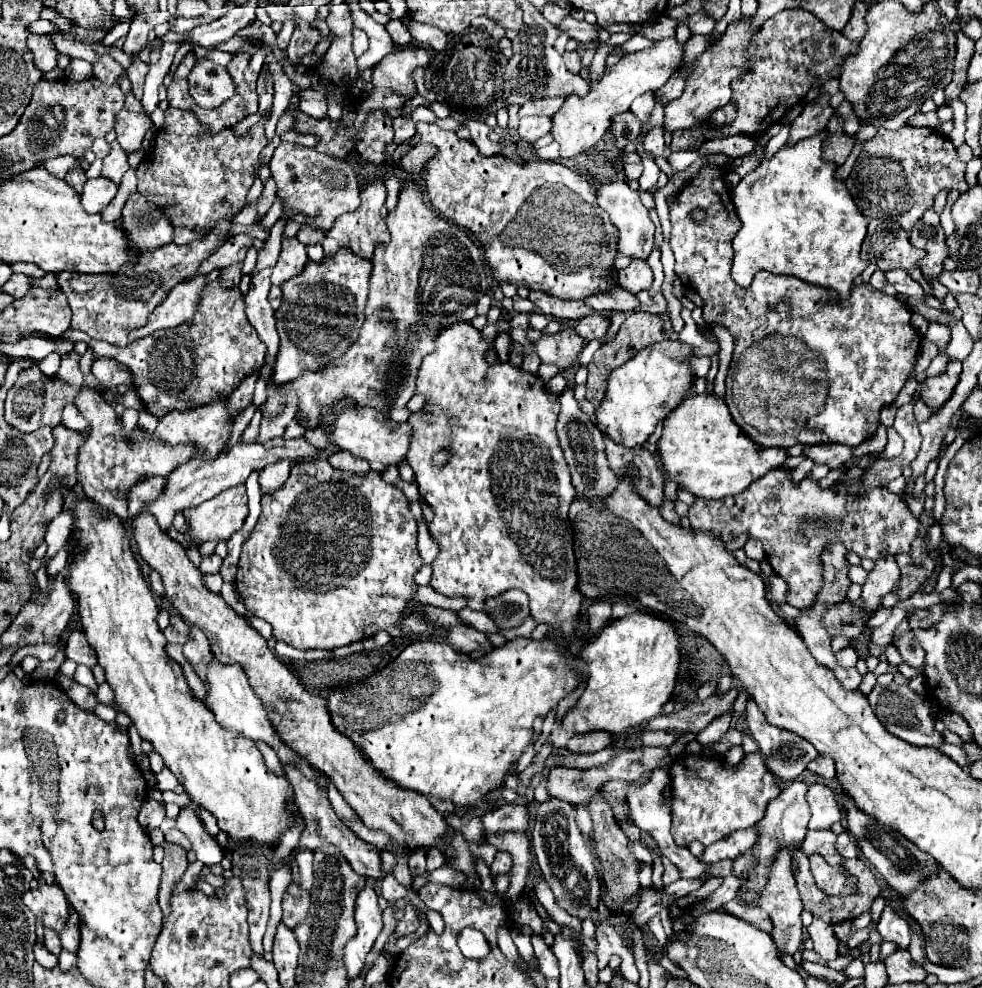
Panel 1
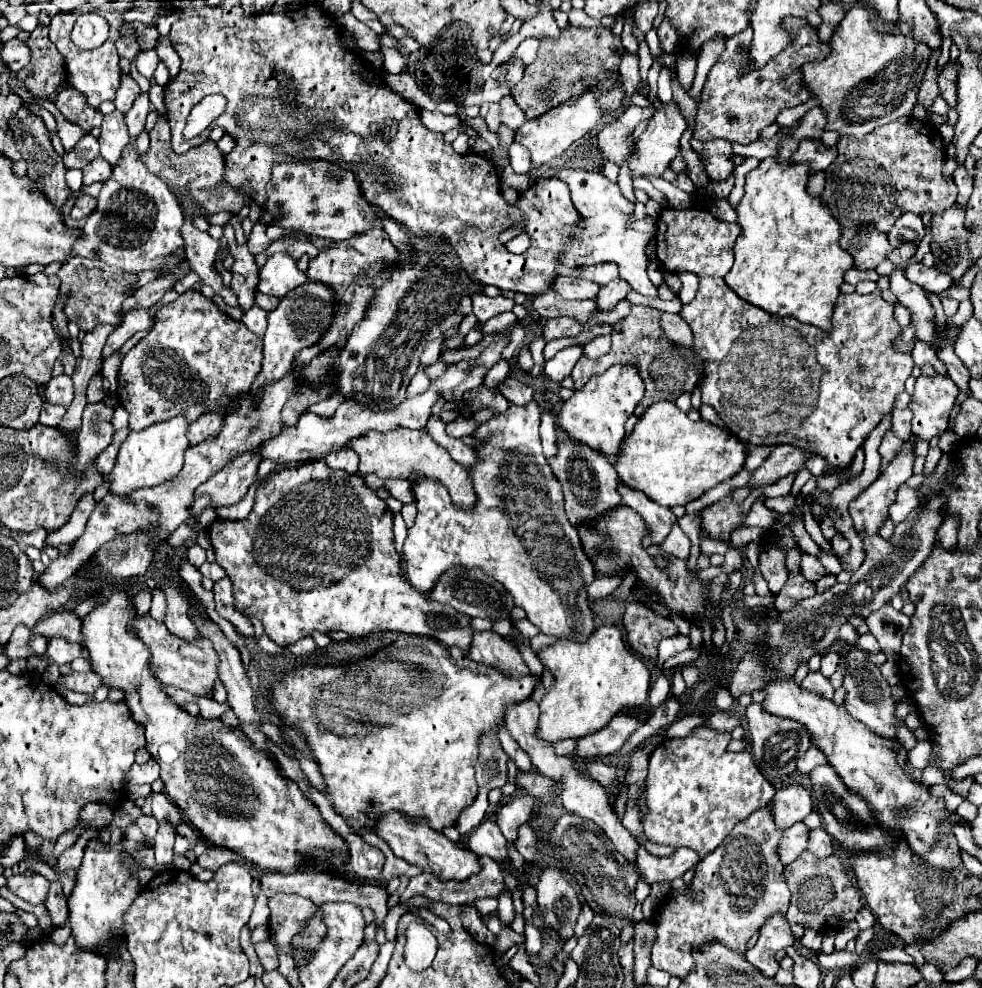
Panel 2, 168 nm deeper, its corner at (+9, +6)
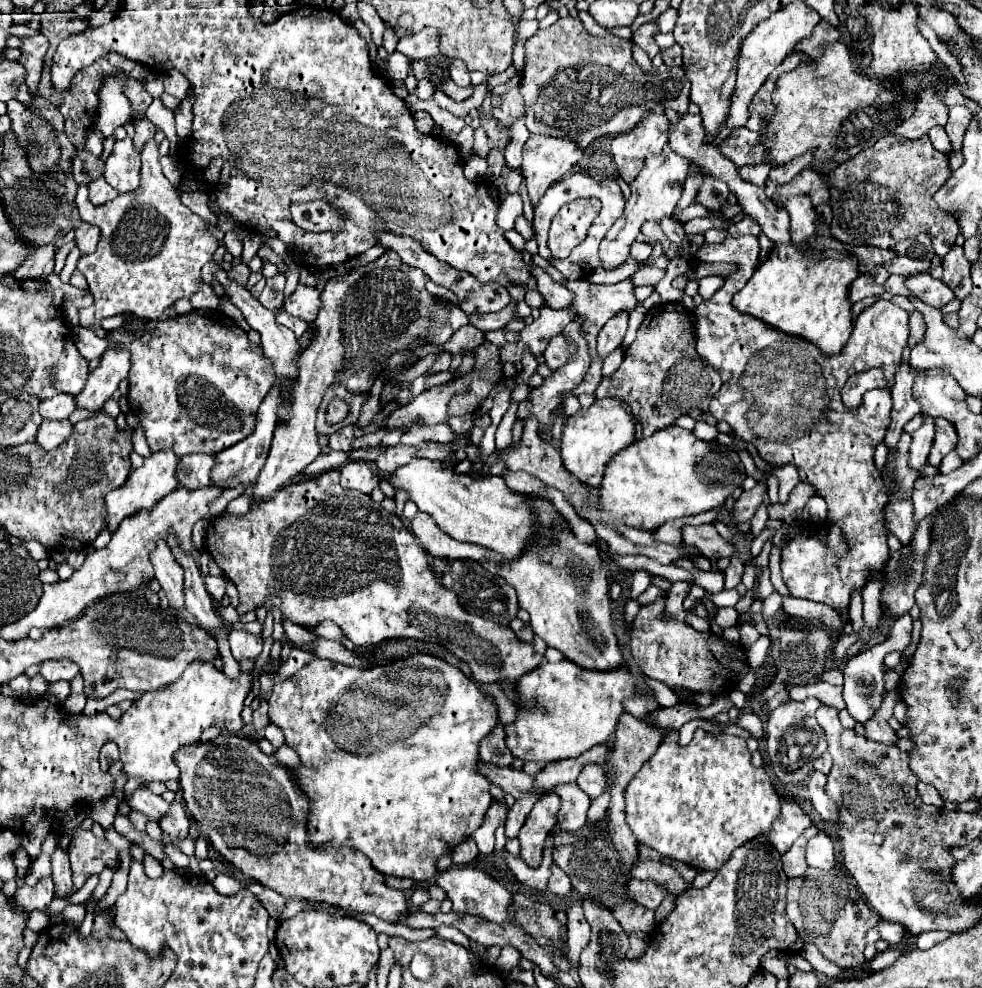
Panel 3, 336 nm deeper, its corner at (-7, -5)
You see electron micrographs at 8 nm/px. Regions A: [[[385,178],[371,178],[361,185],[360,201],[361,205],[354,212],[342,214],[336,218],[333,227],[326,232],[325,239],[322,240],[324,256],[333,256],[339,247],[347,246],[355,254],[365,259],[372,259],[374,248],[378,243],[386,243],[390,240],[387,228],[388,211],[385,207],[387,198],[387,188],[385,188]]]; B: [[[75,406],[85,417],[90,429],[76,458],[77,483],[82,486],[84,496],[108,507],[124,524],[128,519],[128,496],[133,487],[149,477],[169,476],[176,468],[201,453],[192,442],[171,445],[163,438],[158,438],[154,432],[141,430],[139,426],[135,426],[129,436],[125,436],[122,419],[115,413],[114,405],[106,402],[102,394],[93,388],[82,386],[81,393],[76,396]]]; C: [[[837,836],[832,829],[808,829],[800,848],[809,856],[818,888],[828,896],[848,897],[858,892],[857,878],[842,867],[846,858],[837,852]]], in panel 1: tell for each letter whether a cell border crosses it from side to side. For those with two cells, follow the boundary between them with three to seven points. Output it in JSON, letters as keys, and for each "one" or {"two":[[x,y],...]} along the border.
{"A":"one","B":"one","C":{"two":[[809,856],[817,852],[828,863],[841,866]]}}

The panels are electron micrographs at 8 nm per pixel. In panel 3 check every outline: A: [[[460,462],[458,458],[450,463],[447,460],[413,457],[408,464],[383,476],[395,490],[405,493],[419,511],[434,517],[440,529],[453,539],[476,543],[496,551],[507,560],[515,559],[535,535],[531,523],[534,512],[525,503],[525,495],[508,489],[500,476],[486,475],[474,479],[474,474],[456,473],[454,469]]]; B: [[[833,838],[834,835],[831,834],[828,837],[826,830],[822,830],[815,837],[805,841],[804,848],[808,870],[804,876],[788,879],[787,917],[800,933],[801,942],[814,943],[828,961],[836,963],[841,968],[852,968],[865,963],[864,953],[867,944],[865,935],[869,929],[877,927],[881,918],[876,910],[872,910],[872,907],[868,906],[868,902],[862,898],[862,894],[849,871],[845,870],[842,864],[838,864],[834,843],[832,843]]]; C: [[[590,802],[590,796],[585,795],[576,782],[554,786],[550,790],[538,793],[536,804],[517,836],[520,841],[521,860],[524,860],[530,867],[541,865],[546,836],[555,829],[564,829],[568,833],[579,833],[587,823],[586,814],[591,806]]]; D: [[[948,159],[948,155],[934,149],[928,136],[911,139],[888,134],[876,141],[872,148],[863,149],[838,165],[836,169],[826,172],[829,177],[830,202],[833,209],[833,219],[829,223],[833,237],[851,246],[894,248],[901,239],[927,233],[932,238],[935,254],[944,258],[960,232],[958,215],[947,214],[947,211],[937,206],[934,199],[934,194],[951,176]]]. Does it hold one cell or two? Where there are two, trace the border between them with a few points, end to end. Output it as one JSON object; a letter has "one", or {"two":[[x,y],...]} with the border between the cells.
{"A":"one","B":{"two":[[838,865],[828,871],[808,866]]},"C":{"two":[[538,797],[549,792],[553,792],[557,797],[559,803],[556,814],[557,828]]},"D":"one"}

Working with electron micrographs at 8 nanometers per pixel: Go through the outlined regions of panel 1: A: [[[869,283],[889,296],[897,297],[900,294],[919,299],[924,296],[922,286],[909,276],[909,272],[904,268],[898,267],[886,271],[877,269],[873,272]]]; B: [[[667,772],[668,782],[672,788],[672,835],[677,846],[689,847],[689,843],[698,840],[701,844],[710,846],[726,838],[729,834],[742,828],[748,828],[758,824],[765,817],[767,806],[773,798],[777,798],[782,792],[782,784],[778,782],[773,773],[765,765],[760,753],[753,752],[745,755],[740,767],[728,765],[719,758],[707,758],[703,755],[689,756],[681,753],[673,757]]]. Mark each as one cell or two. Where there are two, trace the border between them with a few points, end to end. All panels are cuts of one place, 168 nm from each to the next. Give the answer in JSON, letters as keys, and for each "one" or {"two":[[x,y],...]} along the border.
{"A":{"two":[[884,271],[884,278],[899,293]]},"B":"one"}

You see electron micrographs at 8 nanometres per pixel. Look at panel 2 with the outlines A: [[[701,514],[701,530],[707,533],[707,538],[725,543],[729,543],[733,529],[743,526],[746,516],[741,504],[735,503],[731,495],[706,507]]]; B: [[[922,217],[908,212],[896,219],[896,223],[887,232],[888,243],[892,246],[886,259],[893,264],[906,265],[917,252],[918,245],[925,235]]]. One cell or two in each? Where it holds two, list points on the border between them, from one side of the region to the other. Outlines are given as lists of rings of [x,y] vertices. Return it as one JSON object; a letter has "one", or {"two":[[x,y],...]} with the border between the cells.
{"A":"one","B":"one"}

